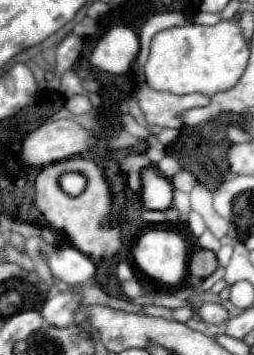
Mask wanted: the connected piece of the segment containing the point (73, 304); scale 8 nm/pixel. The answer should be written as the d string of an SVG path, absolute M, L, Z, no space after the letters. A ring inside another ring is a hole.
M55 292L43 302L39 314L49 326L65 328L65 326L75 322L75 312L79 310L79 306L81 306L81 302L79 302L77 294L73 294L73 292Z

